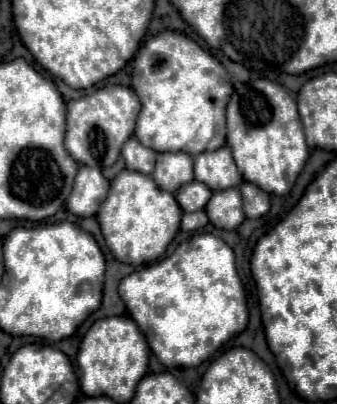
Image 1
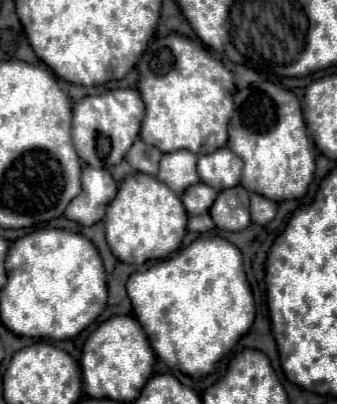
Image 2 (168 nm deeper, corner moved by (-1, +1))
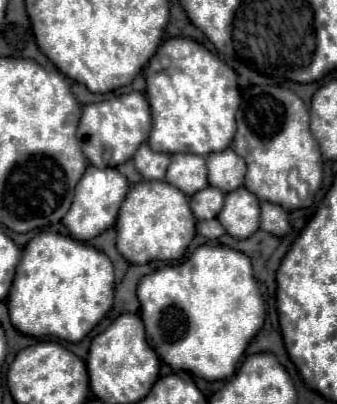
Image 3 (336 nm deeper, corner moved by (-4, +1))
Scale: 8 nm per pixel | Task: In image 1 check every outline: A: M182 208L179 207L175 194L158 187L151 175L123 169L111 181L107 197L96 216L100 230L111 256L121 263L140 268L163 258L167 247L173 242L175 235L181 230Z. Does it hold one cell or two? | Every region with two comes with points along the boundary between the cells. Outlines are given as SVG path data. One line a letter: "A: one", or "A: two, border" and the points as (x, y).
A: one

